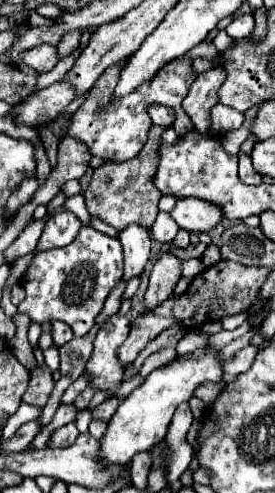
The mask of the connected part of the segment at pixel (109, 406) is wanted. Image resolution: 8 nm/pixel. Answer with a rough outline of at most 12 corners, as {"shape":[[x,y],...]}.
{"shape":[[110,397],[92,409],[94,419],[110,421],[118,409],[120,399]]}

